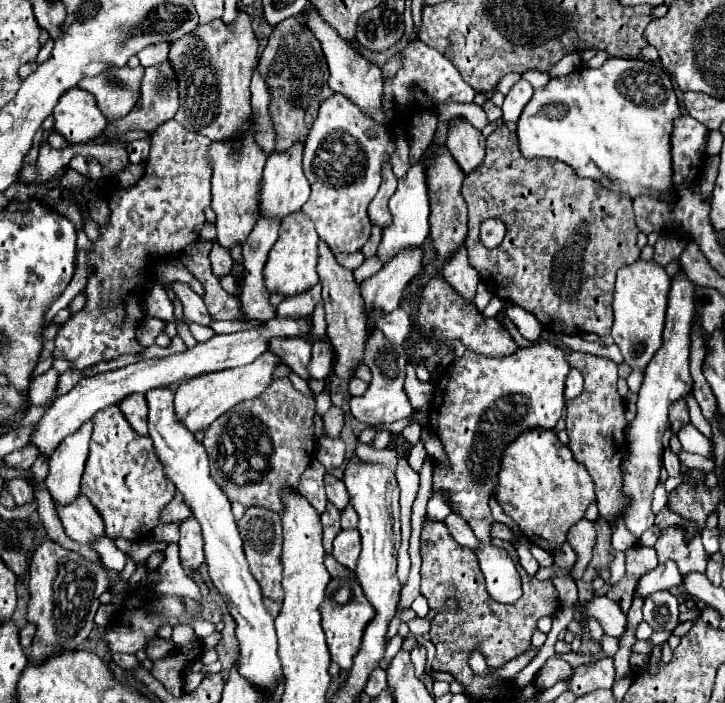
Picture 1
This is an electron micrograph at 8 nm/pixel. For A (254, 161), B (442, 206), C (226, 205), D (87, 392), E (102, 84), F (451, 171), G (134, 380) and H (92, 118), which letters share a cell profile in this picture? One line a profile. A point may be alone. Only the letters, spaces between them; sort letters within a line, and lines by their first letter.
A C
B F
D G
E
H

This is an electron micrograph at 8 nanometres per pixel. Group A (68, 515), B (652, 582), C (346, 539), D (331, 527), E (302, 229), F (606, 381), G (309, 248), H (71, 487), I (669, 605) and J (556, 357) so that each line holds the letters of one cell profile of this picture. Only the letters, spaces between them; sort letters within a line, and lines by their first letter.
A
B
C
D
E G
F
H
I
J

